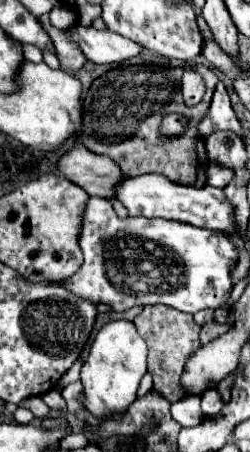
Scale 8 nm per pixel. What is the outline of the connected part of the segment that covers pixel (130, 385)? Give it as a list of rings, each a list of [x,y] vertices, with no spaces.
[[[126,319],[106,323],[90,347],[90,355],[80,369],[80,381],[84,385],[86,407],[92,415],[106,419],[112,413],[126,411],[136,399],[136,389],[146,375],[146,341],[138,335],[136,325]]]

